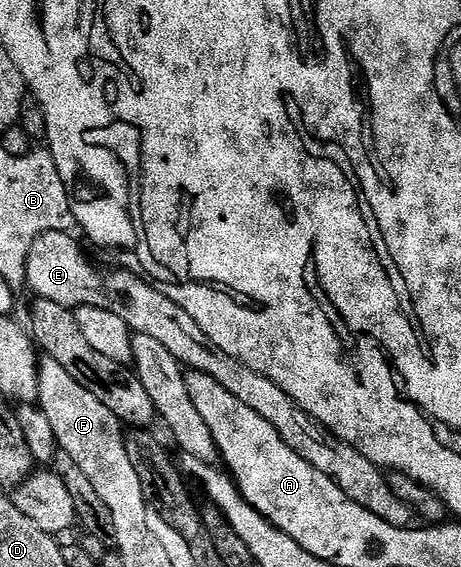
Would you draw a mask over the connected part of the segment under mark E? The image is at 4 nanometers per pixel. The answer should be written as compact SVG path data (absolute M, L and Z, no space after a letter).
M48 232L41 236L25 267L27 284L33 287L34 297L59 302L59 306L70 310L99 308L119 314L119 318L123 318L123 322L127 322L134 333L163 342L163 346L167 346L167 350L171 350L173 357L186 369L215 378L223 387L231 390L235 398L251 406L255 414L267 418L267 422L275 426L283 442L287 442L295 454L315 466L315 470L330 476L349 497L359 502L359 506L371 510L383 518L383 522L391 522L391 526L407 528L414 523L414 508L403 502L395 490L391 490L382 469L370 462L355 446L343 442L332 430L311 418L311 414L301 409L278 384L271 382L271 378L251 370L251 366L239 362L239 358L231 358L231 354L221 350L203 332L203 326L199 326L199 322L195 322L187 310L183 310L156 283L133 272L104 272L96 268L89 261L88 254L81 249L80 242L69 232Z

